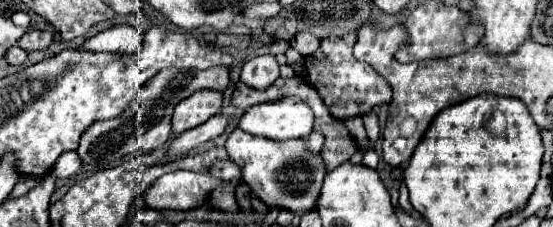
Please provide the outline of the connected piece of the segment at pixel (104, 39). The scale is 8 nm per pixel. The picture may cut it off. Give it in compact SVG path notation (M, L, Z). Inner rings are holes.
M113 26L107 28L93 38L87 38L83 48L93 52L115 52L115 54L129 54L133 56L139 52L143 44L143 34L133 26Z

